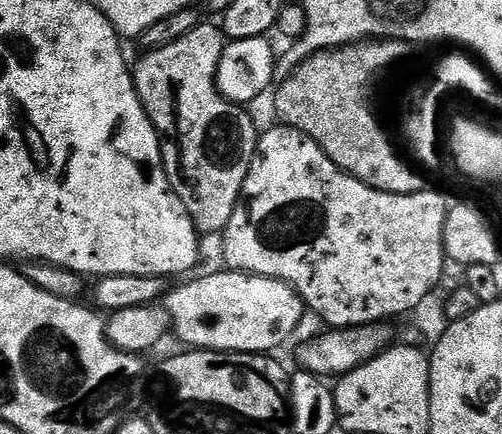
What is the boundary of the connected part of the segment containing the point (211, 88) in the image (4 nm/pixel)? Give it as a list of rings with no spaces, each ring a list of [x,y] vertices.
[[[203,22],[191,30],[191,34],[183,34],[183,38],[171,42],[171,46],[146,51],[145,57],[131,68],[133,85],[137,88],[141,104],[157,135],[161,137],[161,161],[169,187],[179,202],[183,202],[191,222],[201,234],[224,233],[225,227],[231,222],[231,214],[235,214],[237,203],[241,200],[243,182],[247,182],[259,139],[259,128],[245,113],[248,111],[242,105],[230,102],[217,89],[217,71],[226,43],[227,37],[216,23]]]

